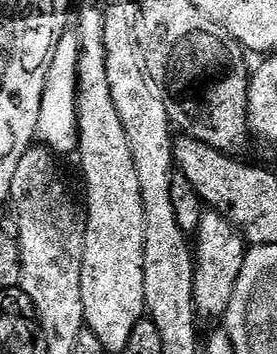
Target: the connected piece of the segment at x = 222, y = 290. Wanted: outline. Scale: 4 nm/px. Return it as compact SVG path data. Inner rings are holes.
M213 211L204 213L195 233L195 265L193 276L193 298L198 315L202 319L217 321L222 319L230 306L231 293L239 273L243 270L243 260L247 244L241 232L230 225L221 214Z

